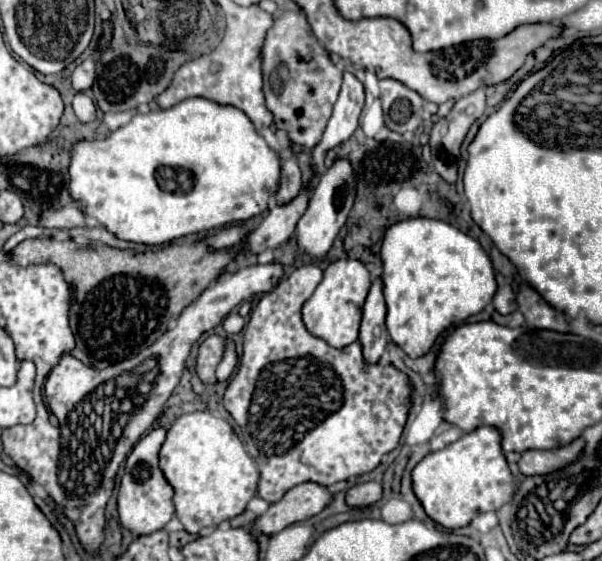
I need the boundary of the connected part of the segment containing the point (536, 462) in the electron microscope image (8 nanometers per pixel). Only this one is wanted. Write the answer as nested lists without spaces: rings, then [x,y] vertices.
[[[573,440],[571,444],[561,446],[557,450],[527,450],[517,462],[519,472],[525,476],[549,474],[557,468],[563,468],[565,464],[571,464],[579,456],[583,446],[585,444],[581,440]]]

